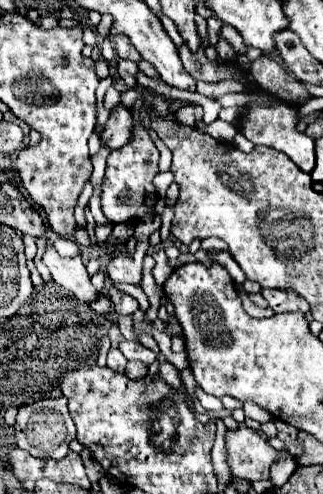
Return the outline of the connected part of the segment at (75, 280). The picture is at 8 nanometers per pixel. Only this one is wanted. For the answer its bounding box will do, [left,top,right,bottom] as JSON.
[43,246,101,304]

